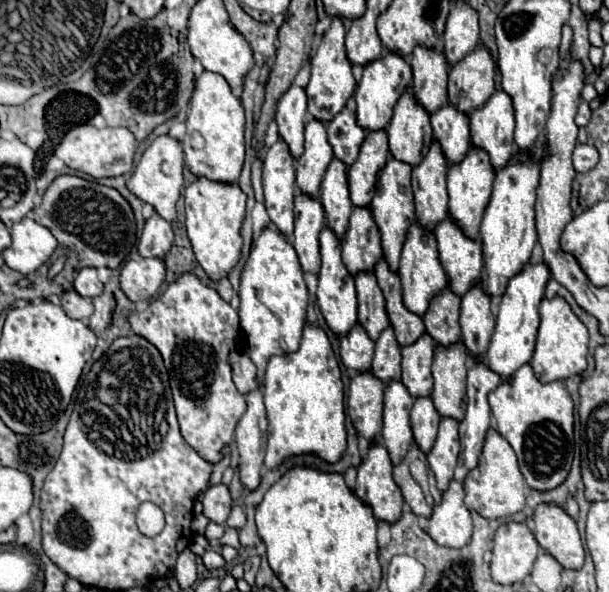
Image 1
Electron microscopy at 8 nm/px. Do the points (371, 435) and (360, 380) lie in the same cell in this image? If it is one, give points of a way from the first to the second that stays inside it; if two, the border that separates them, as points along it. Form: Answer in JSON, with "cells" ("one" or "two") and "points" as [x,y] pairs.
{"cells":"one","points":[[371,407],[376,394]]}

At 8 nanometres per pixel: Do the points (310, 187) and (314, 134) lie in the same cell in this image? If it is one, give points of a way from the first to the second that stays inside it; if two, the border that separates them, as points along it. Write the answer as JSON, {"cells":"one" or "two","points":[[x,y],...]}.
{"cells":"one","points":[[323,161]]}

